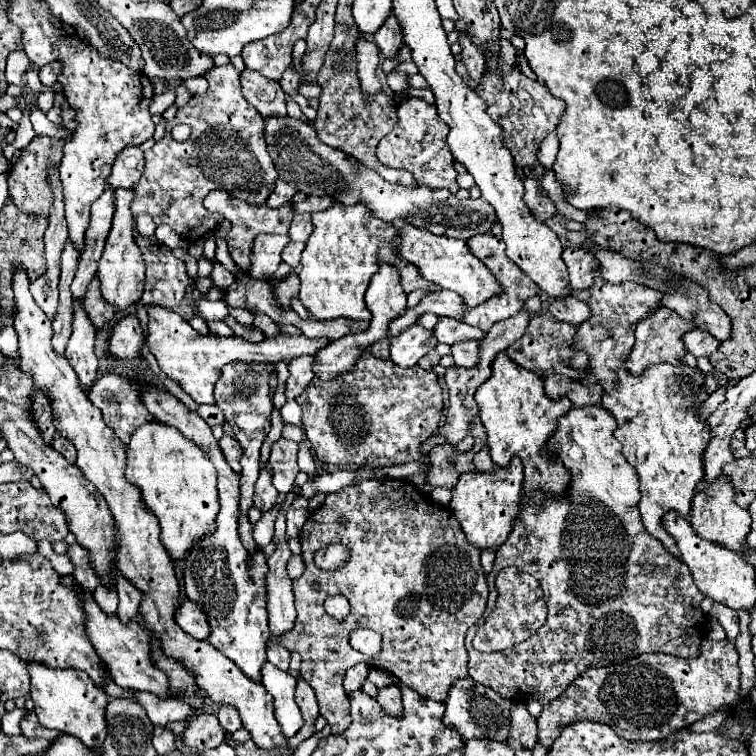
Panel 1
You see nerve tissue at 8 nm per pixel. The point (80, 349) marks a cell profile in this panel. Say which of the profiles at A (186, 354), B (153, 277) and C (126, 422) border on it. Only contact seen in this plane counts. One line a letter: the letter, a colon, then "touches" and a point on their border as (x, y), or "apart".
A: apart
B: apart
C: touches (93, 383)

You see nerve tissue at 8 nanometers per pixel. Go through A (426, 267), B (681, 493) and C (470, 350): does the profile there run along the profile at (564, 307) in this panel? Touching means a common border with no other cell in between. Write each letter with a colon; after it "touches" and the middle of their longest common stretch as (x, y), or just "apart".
A: apart
B: touches (587, 305)
C: apart

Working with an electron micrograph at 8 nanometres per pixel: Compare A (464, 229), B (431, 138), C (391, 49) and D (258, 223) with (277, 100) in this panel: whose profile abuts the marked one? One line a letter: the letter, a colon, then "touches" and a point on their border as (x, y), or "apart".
A: touches (275, 115)
B: apart
C: apart
D: apart

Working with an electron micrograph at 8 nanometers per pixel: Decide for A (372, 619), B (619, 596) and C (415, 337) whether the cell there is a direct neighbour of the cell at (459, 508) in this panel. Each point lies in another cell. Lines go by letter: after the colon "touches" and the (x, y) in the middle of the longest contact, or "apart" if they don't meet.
A: touches (462, 531)
B: touches (513, 525)
C: apart

